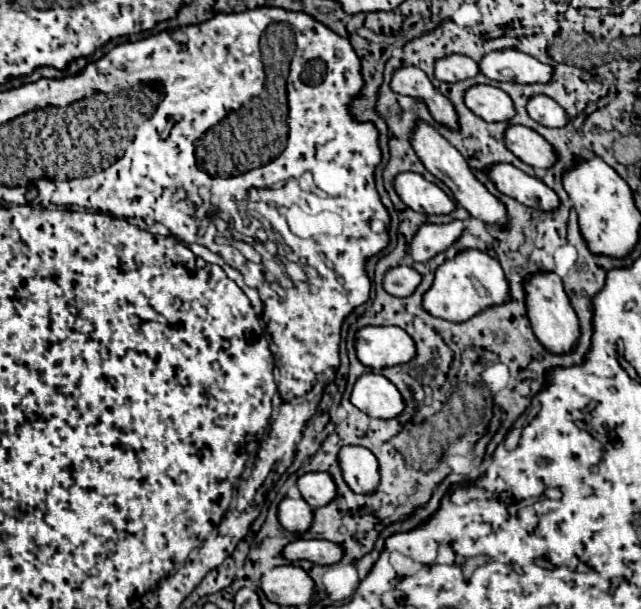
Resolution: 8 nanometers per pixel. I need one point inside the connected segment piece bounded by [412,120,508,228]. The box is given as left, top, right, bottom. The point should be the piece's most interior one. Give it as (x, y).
(439, 156)

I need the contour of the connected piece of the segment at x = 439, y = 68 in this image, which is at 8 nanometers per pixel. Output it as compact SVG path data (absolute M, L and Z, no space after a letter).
M452 54L436 62L436 78L442 82L458 82L474 78L478 72L480 72L478 64L472 58L460 54Z

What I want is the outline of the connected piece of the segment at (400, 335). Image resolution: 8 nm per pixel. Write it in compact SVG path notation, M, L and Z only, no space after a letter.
M366 326L356 334L356 354L364 366L382 370L410 362L416 344L398 326Z

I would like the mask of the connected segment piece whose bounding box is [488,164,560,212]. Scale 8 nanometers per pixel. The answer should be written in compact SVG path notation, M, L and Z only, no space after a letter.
M494 164L490 166L488 174L502 194L512 196L524 206L544 212L552 212L560 206L560 198L552 188L548 188L542 180L524 174L512 164Z

